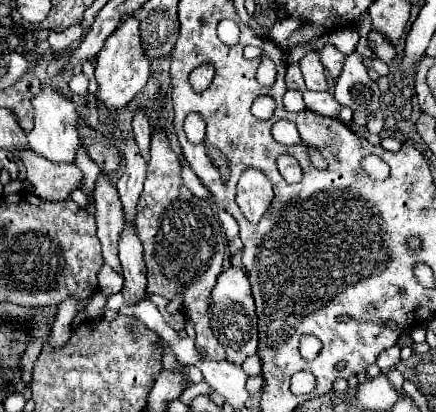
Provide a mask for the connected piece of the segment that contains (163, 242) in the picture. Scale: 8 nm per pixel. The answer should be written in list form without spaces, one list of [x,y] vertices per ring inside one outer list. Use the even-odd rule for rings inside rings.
[[[157,127],[151,137],[151,159],[145,189],[139,197],[135,231],[143,243],[145,265],[147,265],[147,293],[159,293],[173,299],[175,293],[183,291],[183,309],[195,323],[197,349],[205,351],[207,359],[223,359],[225,351],[215,339],[209,327],[209,303],[211,291],[223,267],[225,235],[223,227],[209,205],[209,201],[197,199],[181,179],[181,159],[171,151],[167,135]]]

